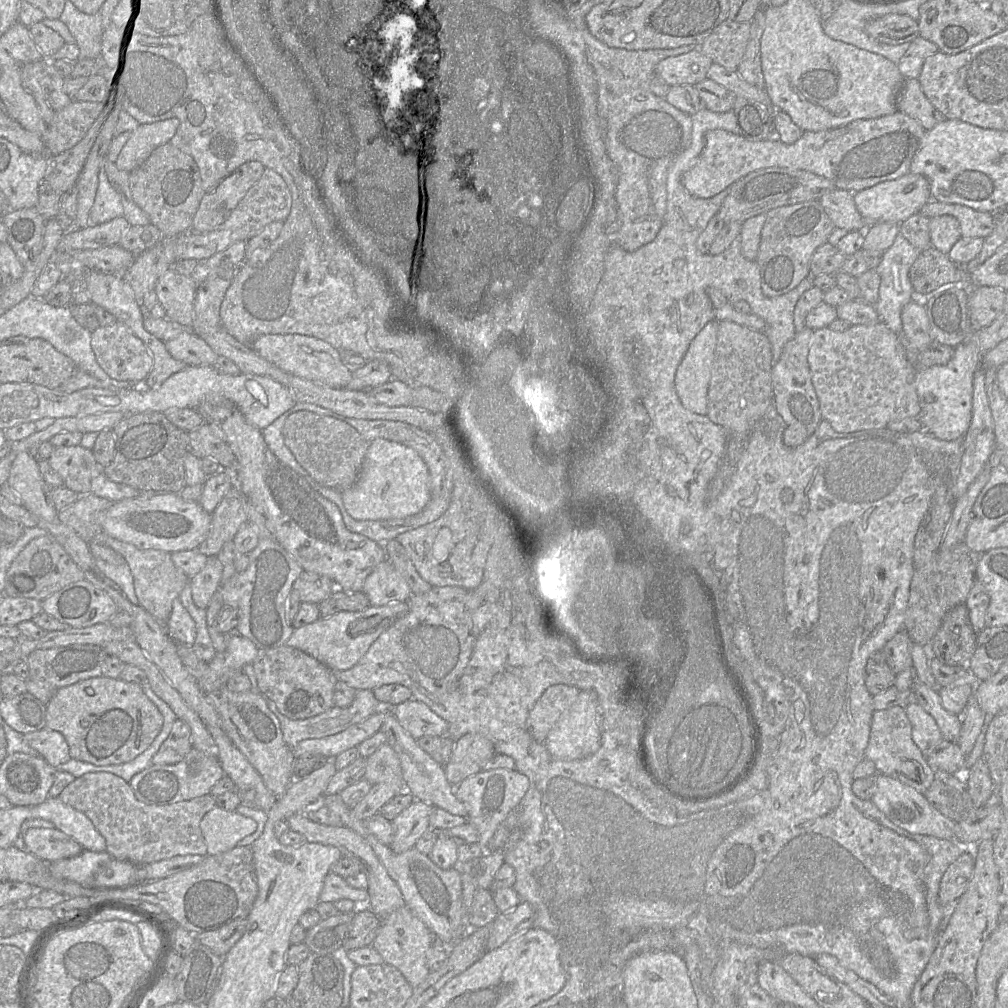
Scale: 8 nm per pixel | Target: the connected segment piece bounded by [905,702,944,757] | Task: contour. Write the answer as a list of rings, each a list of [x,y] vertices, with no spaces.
[[[910,702],[905,712],[911,724],[912,739],[924,757],[927,757],[934,748],[944,740],[935,721],[917,702]]]

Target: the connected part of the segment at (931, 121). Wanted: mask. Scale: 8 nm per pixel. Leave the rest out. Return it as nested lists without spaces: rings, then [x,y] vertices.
[[[904,79],[897,94],[896,106],[897,111],[917,120],[926,131],[946,119],[923,93],[918,79]]]

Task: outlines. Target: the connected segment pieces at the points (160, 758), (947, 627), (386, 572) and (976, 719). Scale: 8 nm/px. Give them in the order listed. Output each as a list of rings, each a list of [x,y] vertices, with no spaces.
[[[177,718],[169,735],[152,757],[151,764],[175,764],[184,759],[191,748],[190,729],[184,721]]]
[[[966,604],[952,608],[932,639],[934,655],[949,666],[966,665],[976,650],[977,635]]]
[[[387,559],[370,572],[361,591],[374,606],[408,601],[411,596],[411,590],[406,580]]]
[[[975,687],[974,692],[968,699],[966,707],[958,716],[960,716],[962,728],[956,742],[965,758],[967,758],[975,745],[977,737],[982,731],[982,726],[986,718],[986,713],[981,709],[976,698]]]

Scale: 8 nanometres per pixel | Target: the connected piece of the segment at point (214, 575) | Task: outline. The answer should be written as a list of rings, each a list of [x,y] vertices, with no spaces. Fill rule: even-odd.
[[[217,556],[208,557],[203,570],[189,579],[194,604],[206,609],[212,596],[221,586],[223,565]]]

